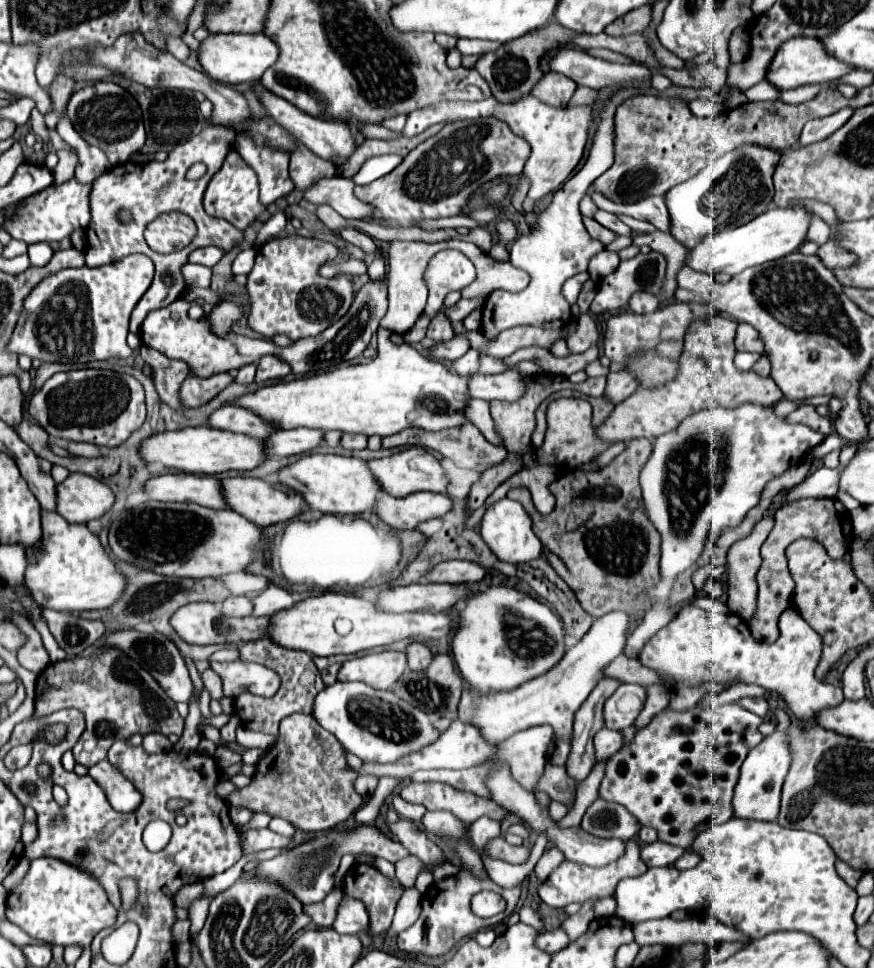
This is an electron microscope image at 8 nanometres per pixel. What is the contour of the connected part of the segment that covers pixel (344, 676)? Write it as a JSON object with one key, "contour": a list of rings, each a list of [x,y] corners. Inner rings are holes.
{"contour":[[[380,651],[346,661],[340,671],[340,681],[362,681],[374,689],[390,689],[406,671],[406,655],[398,651]]]}

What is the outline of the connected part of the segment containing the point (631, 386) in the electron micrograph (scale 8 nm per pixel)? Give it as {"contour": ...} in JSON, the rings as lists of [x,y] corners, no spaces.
{"contour":[[[618,371],[618,373],[608,373],[608,383],[606,383],[606,391],[604,397],[608,397],[608,401],[612,401],[612,405],[618,405],[620,401],[624,401],[636,387],[638,381],[634,381],[626,371]]]}

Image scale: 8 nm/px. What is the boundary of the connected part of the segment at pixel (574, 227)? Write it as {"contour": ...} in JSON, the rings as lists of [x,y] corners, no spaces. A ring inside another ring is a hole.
{"contour":[[[670,85],[664,91],[656,91],[654,87],[644,87],[644,89],[620,89],[614,93],[600,109],[600,119],[596,123],[596,133],[592,137],[592,147],[588,153],[588,159],[584,167],[570,177],[556,193],[548,209],[544,209],[538,215],[538,227],[530,231],[530,235],[520,235],[516,243],[512,243],[509,249],[509,261],[518,268],[523,268],[530,276],[530,283],[524,291],[512,293],[512,291],[494,291],[484,307],[482,307],[482,333],[486,337],[494,337],[504,329],[516,327],[516,325],[536,325],[536,327],[550,327],[550,325],[566,325],[570,321],[570,305],[562,295],[562,285],[568,277],[586,271],[590,259],[604,249],[604,245],[596,239],[592,239],[582,223],[582,215],[578,211],[578,203],[584,197],[584,193],[590,189],[594,179],[598,179],[604,171],[608,171],[614,163],[614,113],[616,107],[632,97],[632,95],[658,95],[666,99],[700,99],[700,97],[716,97],[720,95],[724,103],[728,101],[730,89],[724,85],[718,89],[718,93],[712,93],[708,89],[694,89],[694,87],[680,87],[680,85]]]}

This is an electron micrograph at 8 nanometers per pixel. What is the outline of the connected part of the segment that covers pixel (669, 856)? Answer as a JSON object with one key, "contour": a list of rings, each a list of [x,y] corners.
{"contour":[[[654,841],[642,849],[642,861],[648,867],[666,867],[666,865],[672,865],[684,853],[686,853],[686,849],[680,849],[676,845],[664,843],[664,841]]]}

